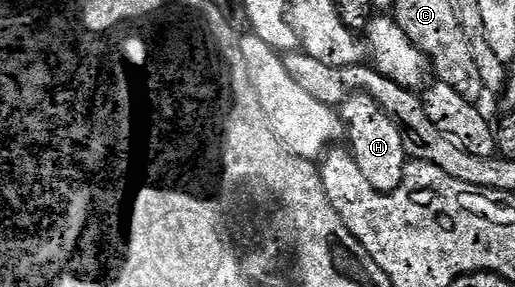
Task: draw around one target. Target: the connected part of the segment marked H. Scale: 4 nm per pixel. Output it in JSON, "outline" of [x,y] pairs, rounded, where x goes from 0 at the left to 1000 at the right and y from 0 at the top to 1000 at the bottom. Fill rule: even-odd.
{"outline":[[[705,324],[680,334],[660,362],[656,383],[668,418],[674,488],[683,491],[683,557],[691,564],[695,589],[703,589],[703,617],[711,617],[711,631],[718,631],[718,645],[726,645],[726,659],[736,666],[773,659],[784,627],[784,589],[796,564],[796,544],[784,516],[781,463],[769,418],[750,397],[726,338]]]}

